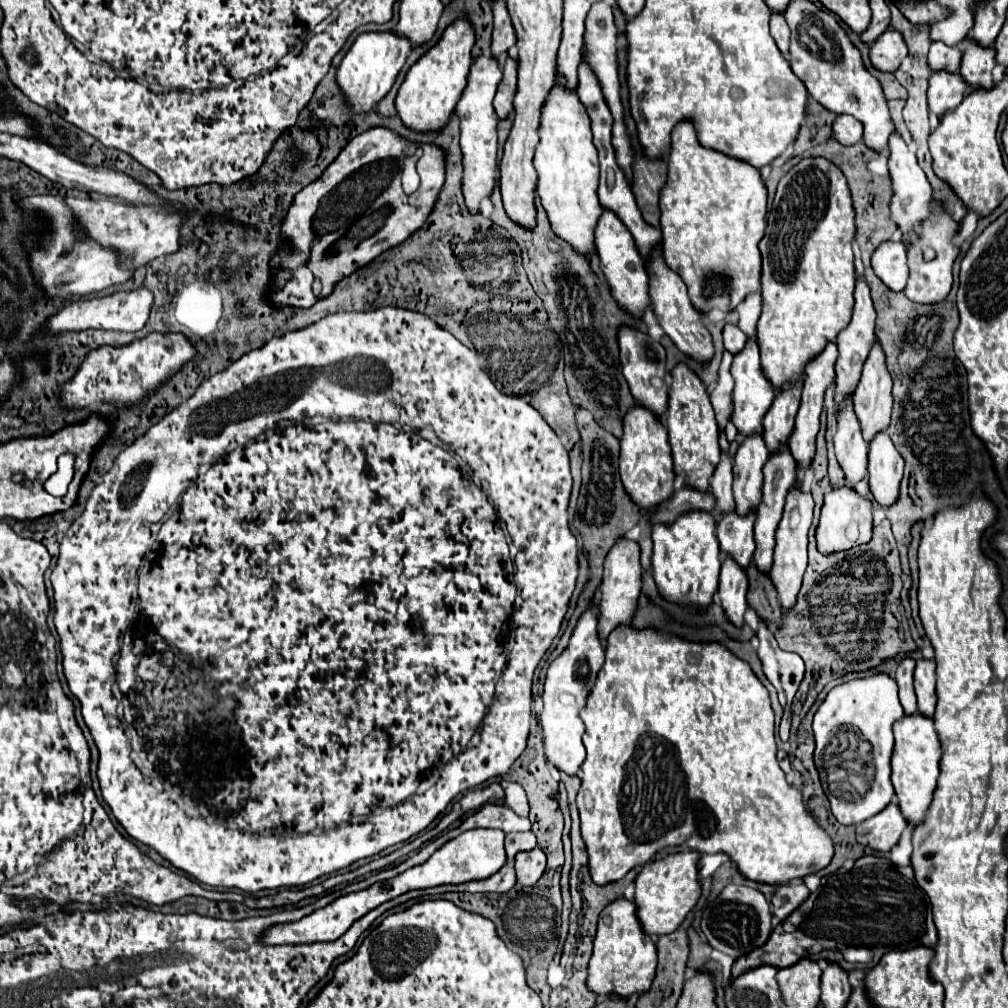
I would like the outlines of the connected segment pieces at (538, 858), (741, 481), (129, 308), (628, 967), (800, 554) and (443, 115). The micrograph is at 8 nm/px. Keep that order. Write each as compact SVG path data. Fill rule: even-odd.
M533 848L529 852L519 852L515 856L517 882L521 886L533 886L545 872L545 864L547 864L547 858L541 848Z
M751 434L741 442L733 466L733 496L739 514L757 510L763 488L763 464L767 458L769 450L759 434Z
M141 286L137 290L119 290L111 296L93 298L93 300L77 300L65 306L61 312L49 318L47 330L51 334L57 332L81 332L87 328L103 328L103 330L123 330L123 332L137 332L141 330L147 320L149 312L153 308L153 292L147 286Z
M621 898L613 904L609 904L599 918L597 936L593 942L593 956L589 960L589 976L587 986L597 996L619 996L619 998L631 998L639 996L645 990L651 988L651 978L655 978L655 958L657 950L653 940L641 930L635 904Z
M791 490L787 496L785 512L781 518L781 524L777 528L777 546L775 546L775 556L773 556L773 568L771 568L771 582L779 594L783 612L791 610L795 606L795 596L801 590L803 574L807 568L807 532L813 520L813 498L809 492L803 490Z
M457 20L443 32L441 40L409 68L395 100L397 116L407 128L415 132L439 132L445 128L463 88L467 86L473 44L475 32L471 24L467 20Z

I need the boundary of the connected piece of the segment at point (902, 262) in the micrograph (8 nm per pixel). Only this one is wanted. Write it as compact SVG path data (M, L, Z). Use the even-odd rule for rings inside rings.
M883 242L871 256L873 272L881 282L895 292L903 292L907 286L907 252L901 242Z

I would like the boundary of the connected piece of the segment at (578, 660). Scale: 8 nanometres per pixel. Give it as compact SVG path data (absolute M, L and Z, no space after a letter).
M591 606L577 622L575 632L569 640L569 646L563 650L559 658L555 658L547 670L545 676L545 690L543 690L543 712L539 716L541 730L543 730L543 750L547 764L555 766L557 770L577 776L583 760L585 760L585 746L581 742L583 736L583 720L579 718L579 712L583 708L583 698L591 692L591 686L595 684L595 678L605 662L603 644L599 642L597 634L597 616L595 608Z

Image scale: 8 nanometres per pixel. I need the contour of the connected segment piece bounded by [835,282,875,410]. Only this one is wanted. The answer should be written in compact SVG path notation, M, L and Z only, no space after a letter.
M857 282L855 308L853 308L851 322L837 336L837 350L839 350L839 356L835 362L835 374L837 374L835 376L835 404L837 404L837 410L843 406L843 402L853 394L855 386L859 384L859 374L861 374L863 362L867 360L867 354L871 352L871 346L875 342L873 328L875 328L875 308L873 308L873 302L869 296L869 286L867 286L867 282Z

